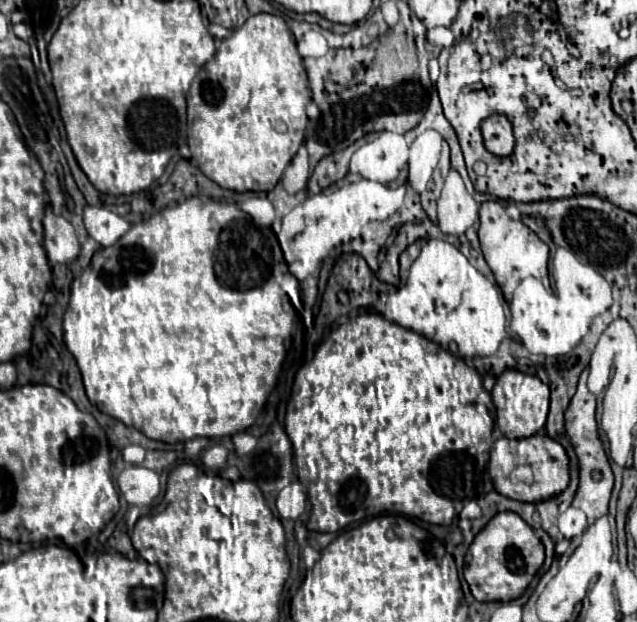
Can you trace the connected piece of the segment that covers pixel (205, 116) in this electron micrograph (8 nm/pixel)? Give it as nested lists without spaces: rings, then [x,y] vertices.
[[[250,16],[220,42],[214,60],[204,66],[202,74],[204,78],[198,78],[200,82],[192,84],[188,92],[187,141],[192,158],[198,168],[222,188],[234,192],[270,192],[304,142],[304,128],[308,122],[306,106],[312,96],[292,32],[280,16]]]

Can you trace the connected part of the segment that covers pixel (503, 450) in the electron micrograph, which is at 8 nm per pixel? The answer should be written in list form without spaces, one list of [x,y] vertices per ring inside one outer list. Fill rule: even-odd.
[[[534,434],[530,438],[520,438],[520,440],[510,440],[510,438],[498,438],[492,446],[492,452],[490,452],[490,464],[488,464],[488,474],[494,482],[494,488],[512,498],[512,500],[520,500],[520,502],[542,502],[542,500],[548,500],[556,494],[560,494],[566,486],[568,486],[568,456],[566,456],[566,450],[556,442],[552,440],[550,436],[546,434]],[[518,464],[528,464],[532,466],[532,472],[534,472],[534,482],[528,486],[528,484],[512,484],[510,482],[510,472],[518,466]]]

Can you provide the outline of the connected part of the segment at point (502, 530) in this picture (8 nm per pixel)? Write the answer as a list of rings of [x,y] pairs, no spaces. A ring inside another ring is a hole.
[[[498,512],[474,538],[465,556],[463,576],[481,602],[510,602],[524,594],[544,562],[544,546],[516,512]]]

